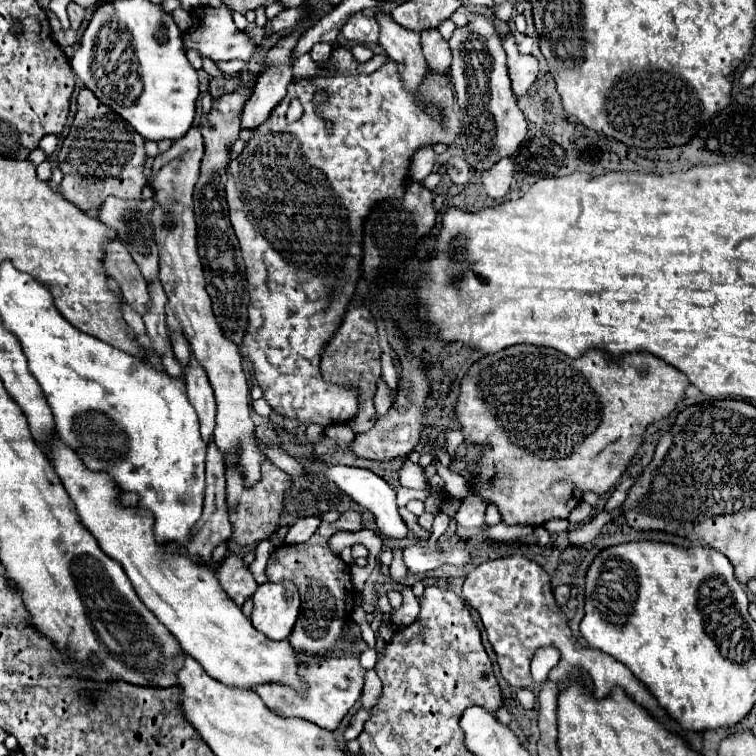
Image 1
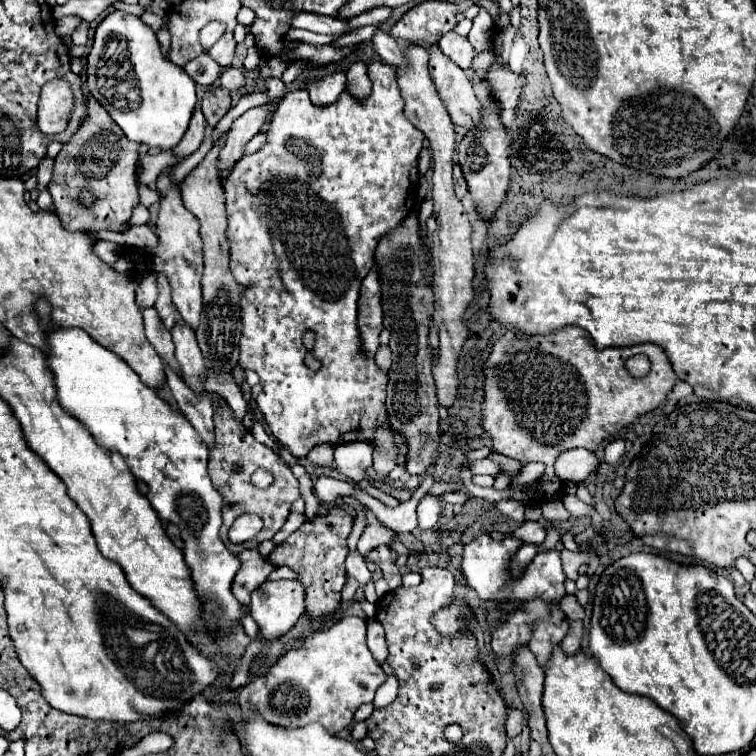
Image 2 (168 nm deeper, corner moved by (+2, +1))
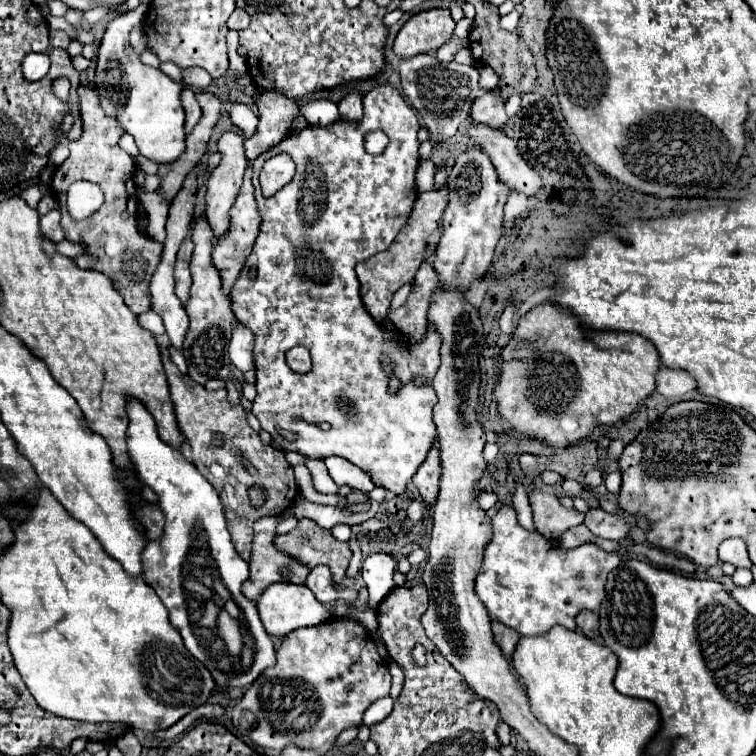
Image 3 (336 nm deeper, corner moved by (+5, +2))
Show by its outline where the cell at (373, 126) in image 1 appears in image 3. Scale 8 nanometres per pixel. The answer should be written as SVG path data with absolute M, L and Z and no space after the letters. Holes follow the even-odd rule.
M380 83L364 95L364 117L360 121L352 123L348 119L338 119L326 127L308 125L304 129L290 131L284 141L264 151L252 167L252 183L262 217L258 243L254 241L254 249L230 291L232 313L256 337L254 363L258 397L254 399L252 413L260 421L262 429L268 431L284 451L298 451L312 459L340 455L354 465L364 467L376 485L382 485L396 495L406 489L418 465L426 459L430 445L436 441L436 429L432 421L436 393L432 389L432 379L440 365L440 337L432 325L428 325L428 337L418 345L412 345L406 337L400 335L386 339L382 325L372 321L362 305L354 267L360 261L366 261L372 255L388 249L410 215L416 199L414 173L420 159L420 141L416 139L418 129L418 117L414 109L408 107L398 89L390 83ZM376 129L384 131L390 139L382 155L370 155L364 149L364 135ZM284 151L292 155L292 161L296 163L296 175L276 195L264 197L258 185L260 169L268 157ZM248 269L256 269L256 281L248 279ZM294 345L304 345L312 355L312 369L304 375L286 367L284 355ZM380 357L392 359L392 371L402 383L396 395L388 395L390 377L386 375ZM414 377L424 377L426 385L418 387ZM282 429L294 431L298 441L288 443L280 435Z

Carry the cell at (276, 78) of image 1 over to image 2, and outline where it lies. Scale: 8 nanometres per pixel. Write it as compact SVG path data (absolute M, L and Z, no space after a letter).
M257 106L247 110L241 118L237 118L231 126L231 130L227 132L227 142L219 154L219 172L221 172L221 180L225 182L225 178L229 176L231 168L237 164L237 160L245 154L245 144L257 134L261 132L265 118L269 114L269 106Z

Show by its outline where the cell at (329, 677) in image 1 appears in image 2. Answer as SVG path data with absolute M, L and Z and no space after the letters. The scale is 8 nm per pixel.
M343 616L331 628L323 628L319 632L309 634L303 640L301 648L293 648L287 654L283 654L265 676L253 680L251 684L239 690L237 696L239 696L239 706L243 714L259 712L265 718L265 722L283 726L283 728L301 728L311 722L319 722L329 734L341 732L351 724L353 714L361 704L373 702L375 690L387 678L381 664L369 652L365 634L367 634L367 624L363 618L357 618L357 616Z

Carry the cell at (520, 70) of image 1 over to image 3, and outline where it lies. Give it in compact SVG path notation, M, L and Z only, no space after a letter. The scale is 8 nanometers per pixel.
M498 89L482 91L482 95L472 105L472 121L500 127L508 121L508 115L504 111L504 97Z

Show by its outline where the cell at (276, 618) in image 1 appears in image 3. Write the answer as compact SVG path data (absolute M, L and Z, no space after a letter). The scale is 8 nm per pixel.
M272 583L270 587L266 587L256 601L256 609L268 635L276 637L284 637L300 627L312 627L324 623L330 617L330 611L316 601L314 593L306 585L294 585L294 583Z

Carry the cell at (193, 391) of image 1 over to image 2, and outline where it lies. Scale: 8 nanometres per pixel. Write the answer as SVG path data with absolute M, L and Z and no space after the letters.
M177 320L171 334L173 334L173 344L175 344L175 358L181 364L185 384L193 392L203 394L205 390L201 386L199 376L205 372L205 364L203 364L203 356L195 340L195 332L191 330L191 326L185 324L185 320Z

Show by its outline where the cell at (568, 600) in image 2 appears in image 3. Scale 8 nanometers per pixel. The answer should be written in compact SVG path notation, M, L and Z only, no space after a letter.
M582 609L582 611L576 615L576 623L578 623L580 631L582 631L586 637L594 639L594 637L598 635L598 615L596 615L596 613Z

